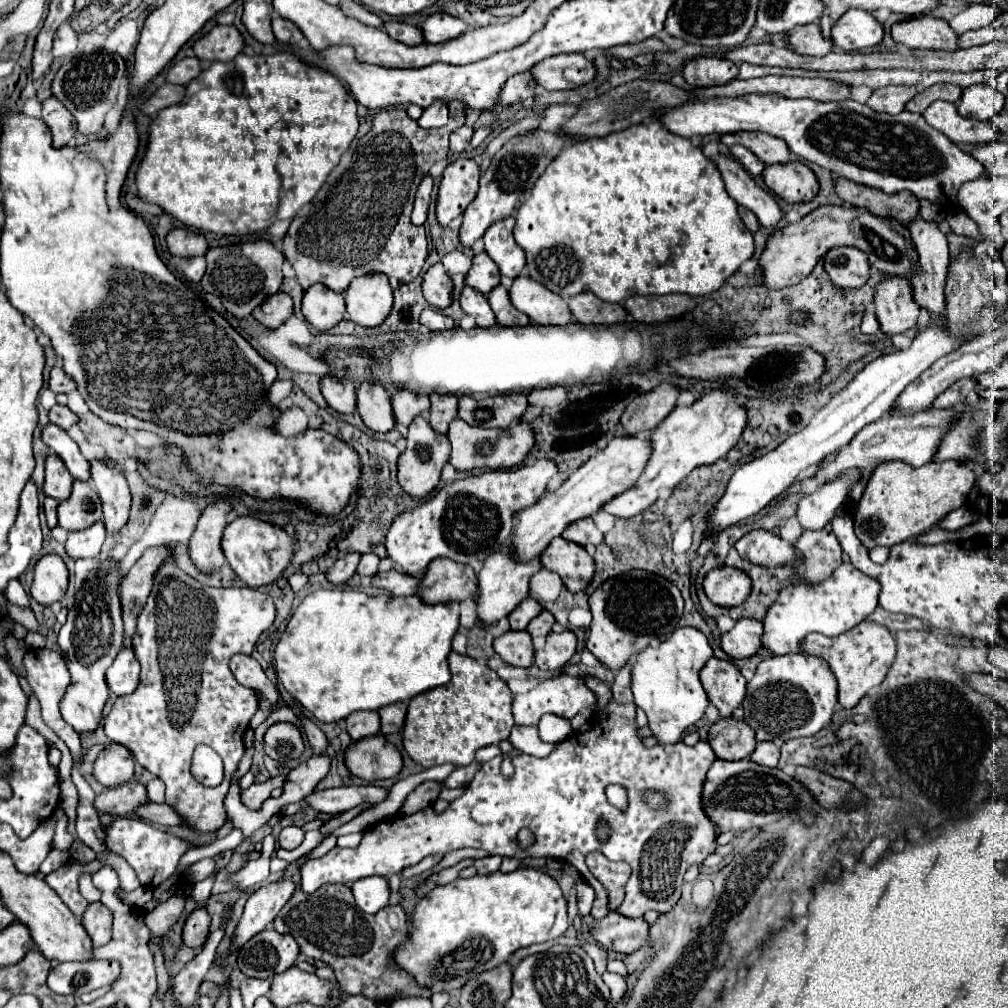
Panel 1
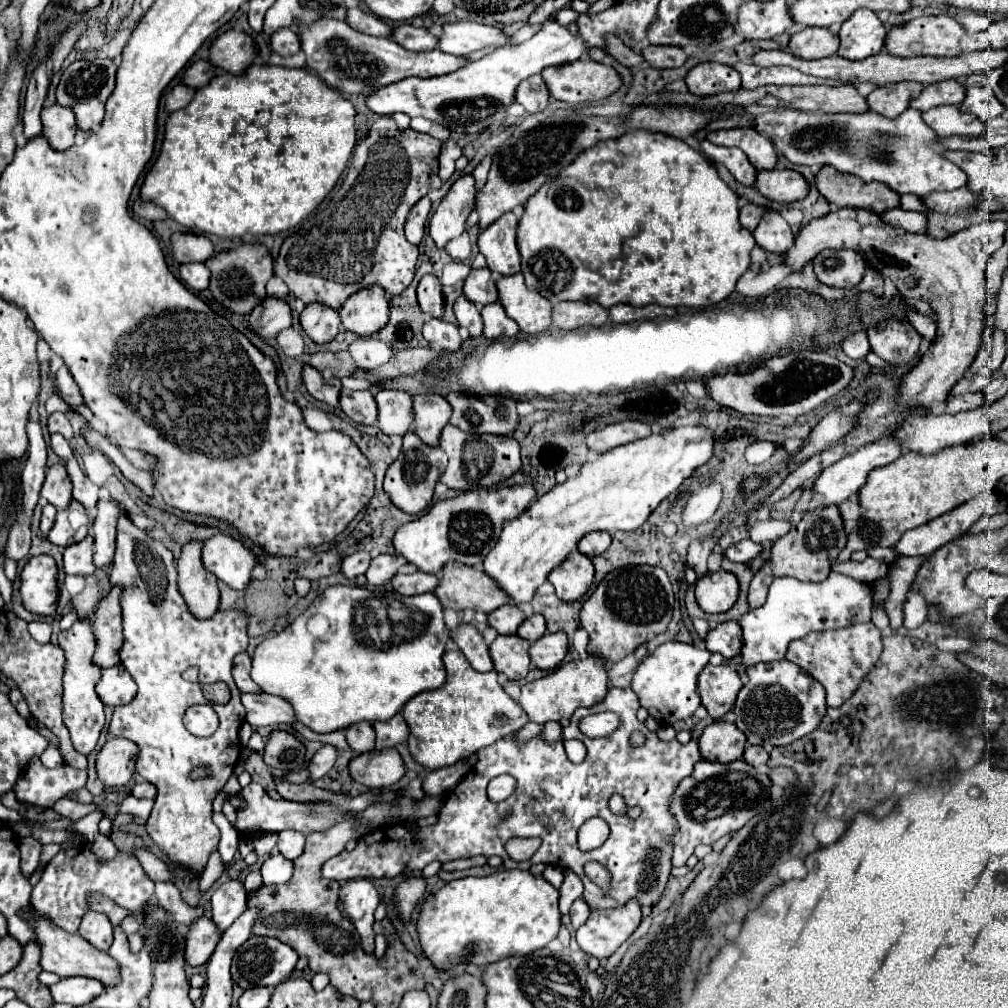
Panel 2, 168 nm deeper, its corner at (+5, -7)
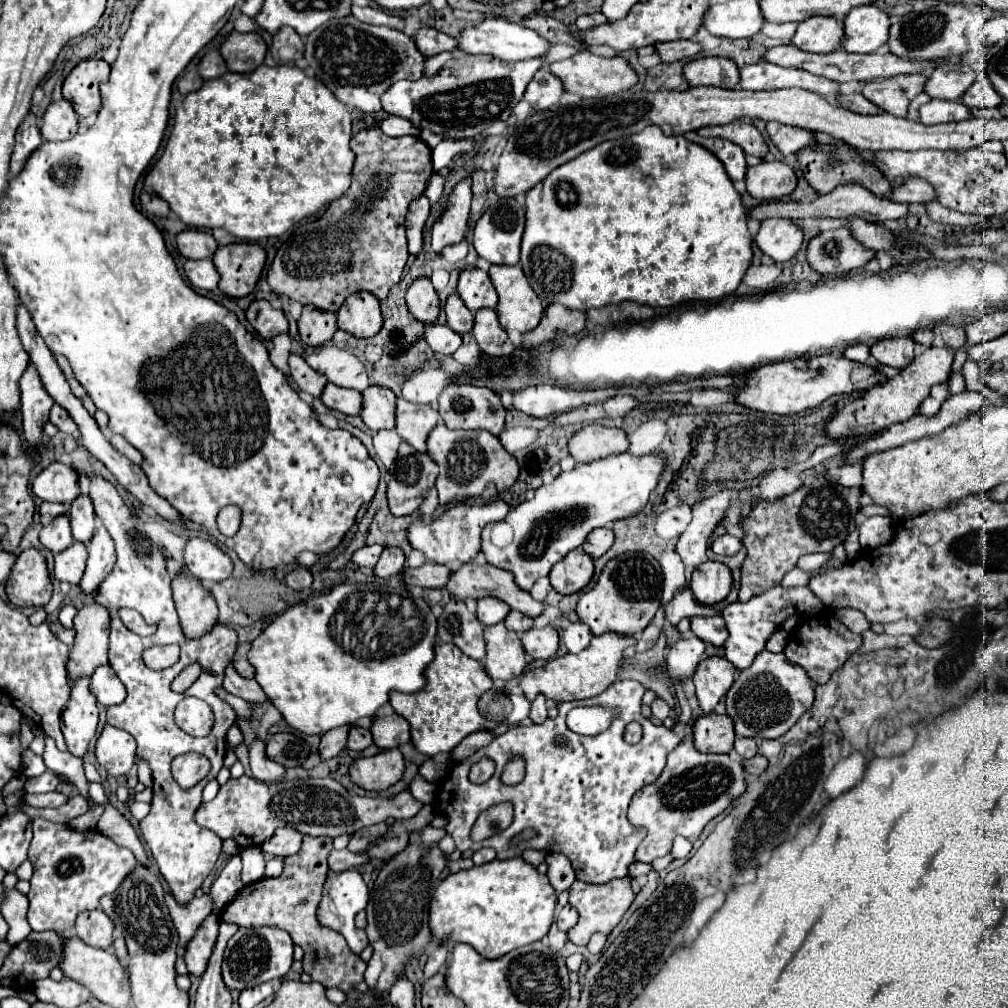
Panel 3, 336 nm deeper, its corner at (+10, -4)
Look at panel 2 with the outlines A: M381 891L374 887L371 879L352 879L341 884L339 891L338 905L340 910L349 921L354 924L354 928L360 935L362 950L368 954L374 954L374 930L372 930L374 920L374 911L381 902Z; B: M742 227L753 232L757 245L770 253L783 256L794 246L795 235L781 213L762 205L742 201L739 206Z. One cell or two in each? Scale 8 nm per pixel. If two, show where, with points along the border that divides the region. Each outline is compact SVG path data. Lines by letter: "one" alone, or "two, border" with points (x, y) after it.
A: one
B: two, border (768, 210), (761, 217), (754, 231)

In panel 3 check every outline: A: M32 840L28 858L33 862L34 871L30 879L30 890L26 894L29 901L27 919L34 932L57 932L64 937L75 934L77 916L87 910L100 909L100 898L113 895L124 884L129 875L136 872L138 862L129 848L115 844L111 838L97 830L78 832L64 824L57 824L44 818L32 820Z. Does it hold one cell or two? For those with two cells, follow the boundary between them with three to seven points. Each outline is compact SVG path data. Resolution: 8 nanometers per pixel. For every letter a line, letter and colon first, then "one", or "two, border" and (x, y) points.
A: one

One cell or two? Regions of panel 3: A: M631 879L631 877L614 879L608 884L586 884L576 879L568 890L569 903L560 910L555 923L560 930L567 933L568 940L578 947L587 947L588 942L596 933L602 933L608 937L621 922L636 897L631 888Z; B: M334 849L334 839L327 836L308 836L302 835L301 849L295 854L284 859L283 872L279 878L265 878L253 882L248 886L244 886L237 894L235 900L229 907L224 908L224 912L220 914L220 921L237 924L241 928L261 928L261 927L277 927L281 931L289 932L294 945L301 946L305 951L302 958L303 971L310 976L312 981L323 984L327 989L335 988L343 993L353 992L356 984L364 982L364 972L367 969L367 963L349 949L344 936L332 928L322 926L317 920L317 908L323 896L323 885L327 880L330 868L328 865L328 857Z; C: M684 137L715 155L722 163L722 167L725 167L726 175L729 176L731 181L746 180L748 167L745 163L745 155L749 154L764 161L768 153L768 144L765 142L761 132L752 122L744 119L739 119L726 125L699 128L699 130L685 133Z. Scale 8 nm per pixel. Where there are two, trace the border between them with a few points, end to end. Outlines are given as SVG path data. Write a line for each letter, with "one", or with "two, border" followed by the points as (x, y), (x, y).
A: two, border (568, 903), (576, 909), (578, 918), (567, 932)
B: one
C: two, border (696, 130), (703, 137), (729, 139), (745, 154)

